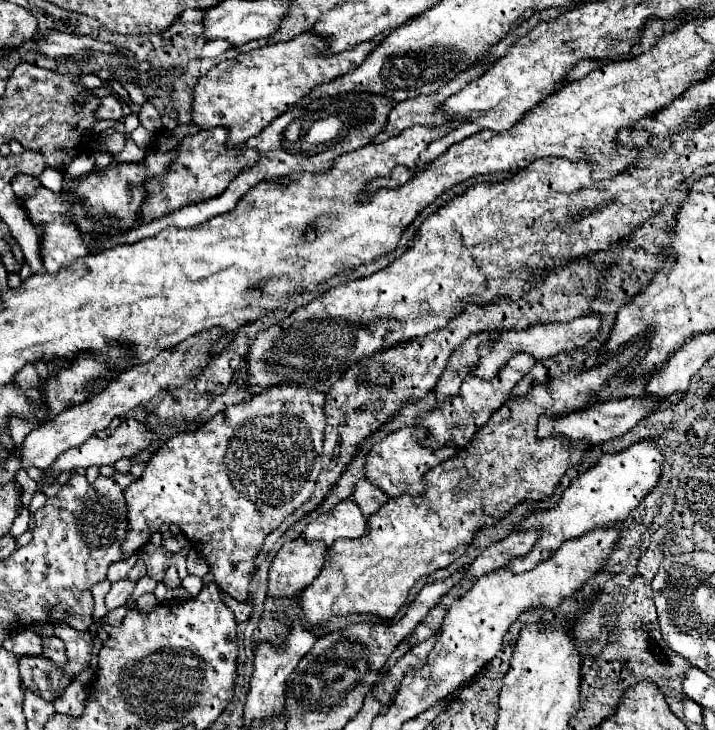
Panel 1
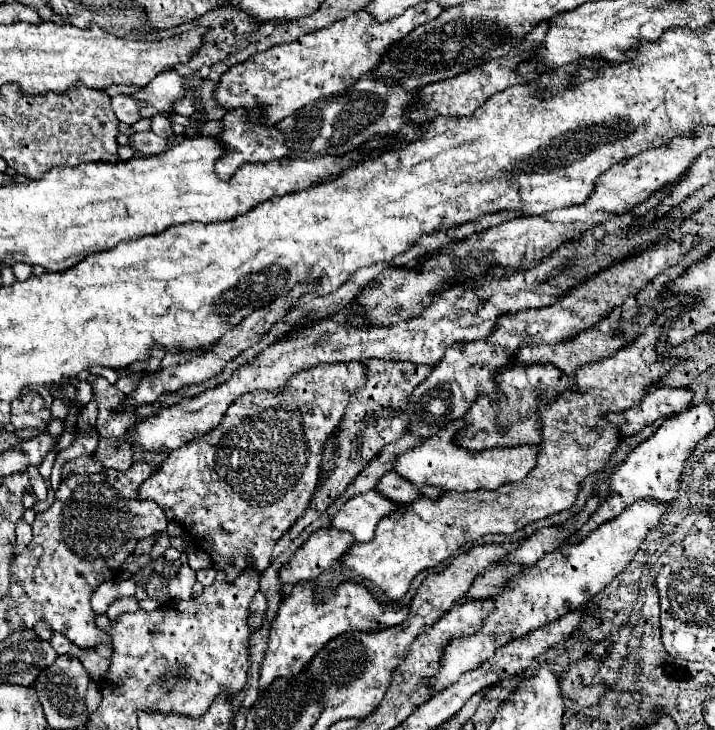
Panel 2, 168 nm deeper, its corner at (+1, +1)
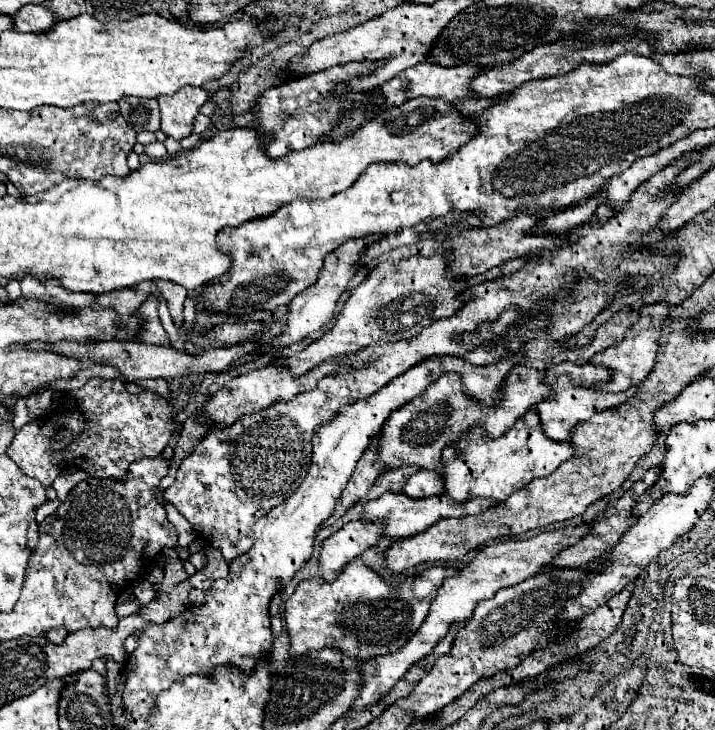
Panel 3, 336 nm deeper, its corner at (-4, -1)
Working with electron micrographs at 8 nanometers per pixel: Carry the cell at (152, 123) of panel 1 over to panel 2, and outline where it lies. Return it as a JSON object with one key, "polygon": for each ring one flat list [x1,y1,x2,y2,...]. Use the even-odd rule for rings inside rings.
{"polygon":[[154,116,152,118,152,132,162,136,162,138,170,138,172,136,172,126,170,126,170,120,168,118,162,118,162,116]]}

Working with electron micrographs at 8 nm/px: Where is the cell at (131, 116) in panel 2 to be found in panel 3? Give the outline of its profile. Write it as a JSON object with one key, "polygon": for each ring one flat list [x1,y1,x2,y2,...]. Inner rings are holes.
{"polygon":[[127,96,119,100,119,108,127,124,139,132,139,130,149,130,155,132,159,128,159,104,157,100,143,100,135,96]]}

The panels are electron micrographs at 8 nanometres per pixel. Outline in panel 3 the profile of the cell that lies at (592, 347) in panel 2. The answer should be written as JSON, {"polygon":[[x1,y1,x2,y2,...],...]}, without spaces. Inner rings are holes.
{"polygon":[[647,304,647,306,643,306,643,310,639,314,639,320,625,332,625,338,621,342,603,350,603,352,599,352,599,354,595,354,589,360,593,366,603,366,603,368,609,368,609,372,611,372,611,378,605,384,599,384,601,390,607,390,607,392,627,390,627,388,639,384,651,372,651,368,655,364,655,352,657,352,657,340,659,340,661,324,663,324,663,320,667,320,669,310,671,308,667,304]]}

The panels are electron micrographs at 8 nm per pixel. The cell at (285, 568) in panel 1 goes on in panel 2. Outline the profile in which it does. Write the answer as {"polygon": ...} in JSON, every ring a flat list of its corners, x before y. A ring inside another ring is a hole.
{"polygon":[[322,528,310,534,310,538,296,550,294,558,282,566,282,584,298,584,304,580,318,578,336,560,340,560,350,546,354,546,354,536,336,528]]}

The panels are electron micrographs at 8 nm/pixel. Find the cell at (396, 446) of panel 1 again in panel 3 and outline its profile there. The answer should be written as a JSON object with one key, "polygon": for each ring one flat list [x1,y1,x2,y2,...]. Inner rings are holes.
{"polygon":[[535,408,527,410,527,414,523,414,501,438,489,438,483,434,481,426,473,426,459,438,459,442,443,450,441,480,445,486,445,496,457,504,463,504,477,496,503,502,533,478,549,476,569,456,573,456,571,444,549,440,541,430]]}

